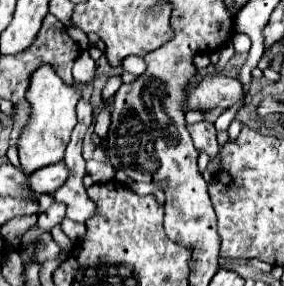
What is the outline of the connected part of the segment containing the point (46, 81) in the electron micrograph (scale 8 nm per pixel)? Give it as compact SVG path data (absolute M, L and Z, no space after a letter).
M43 64L33 72L31 84L27 90L27 102L31 104L31 114L29 114L29 122L27 122L27 126L21 132L19 142L17 142L21 170L25 174L35 172L35 168L43 168L47 164L55 164L55 162L63 160L65 148L67 148L69 138L71 138L71 130L77 124L75 106L81 98L83 98L81 88L65 84L57 76L53 66Z

